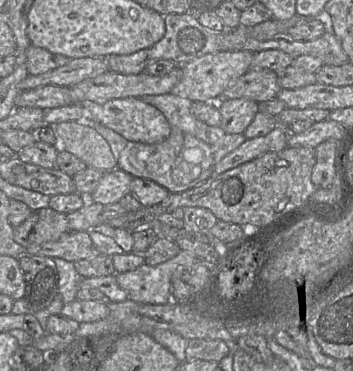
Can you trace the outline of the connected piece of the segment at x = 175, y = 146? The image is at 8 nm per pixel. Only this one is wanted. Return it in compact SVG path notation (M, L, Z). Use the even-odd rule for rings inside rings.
M172 92L147 95L141 99L159 109L166 117L171 133L163 142L143 144L127 141L101 123L92 123L94 129L108 142L117 160L118 169L133 178L149 179L168 190L170 194L183 193L206 182L207 175L227 154L246 141L244 133L229 134L220 126L207 126L191 112L193 101Z

